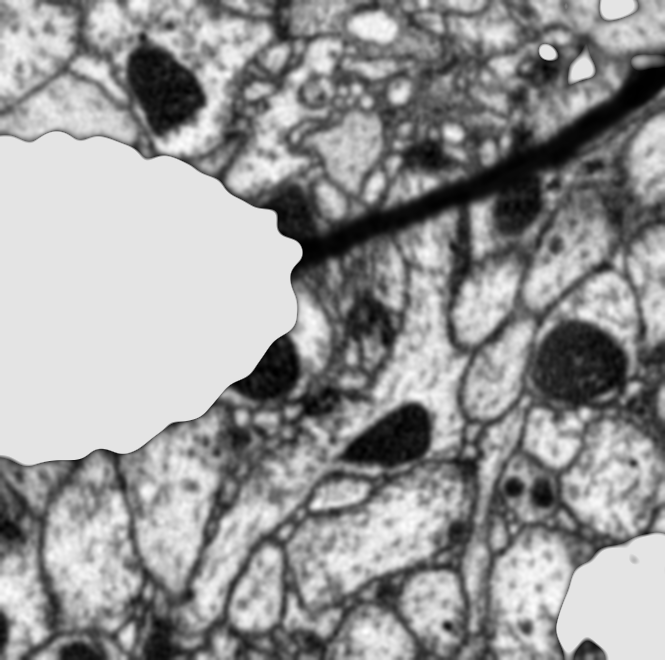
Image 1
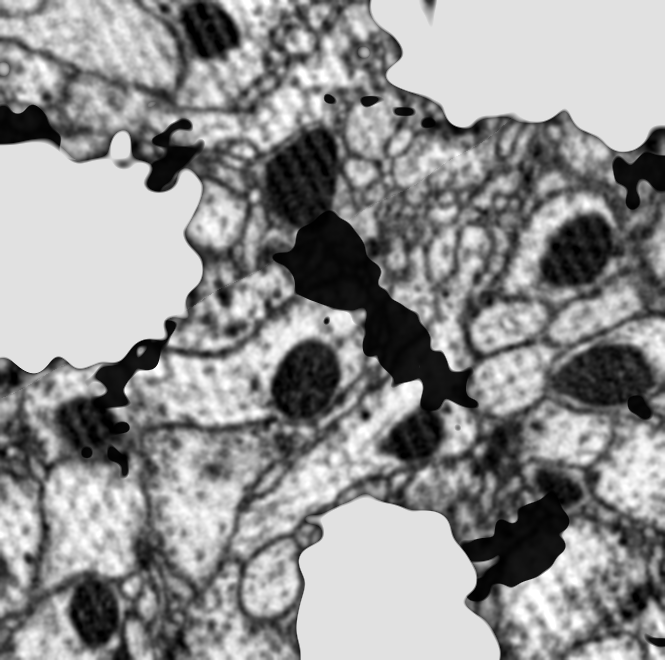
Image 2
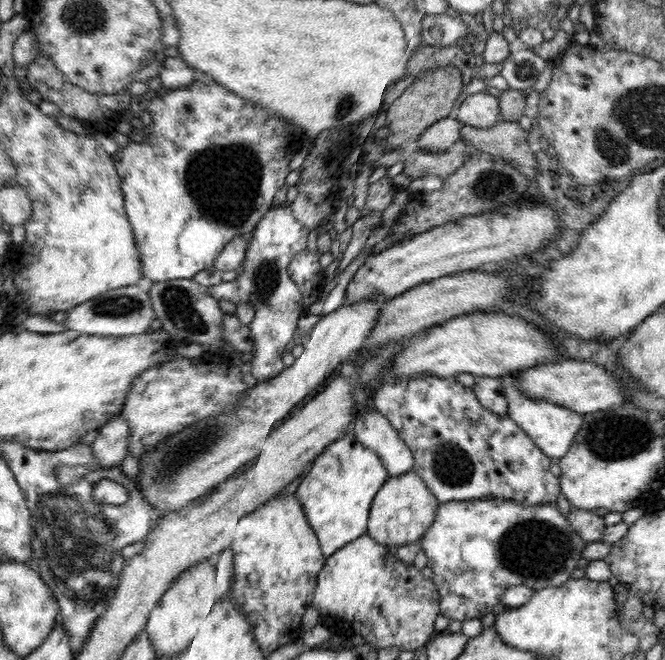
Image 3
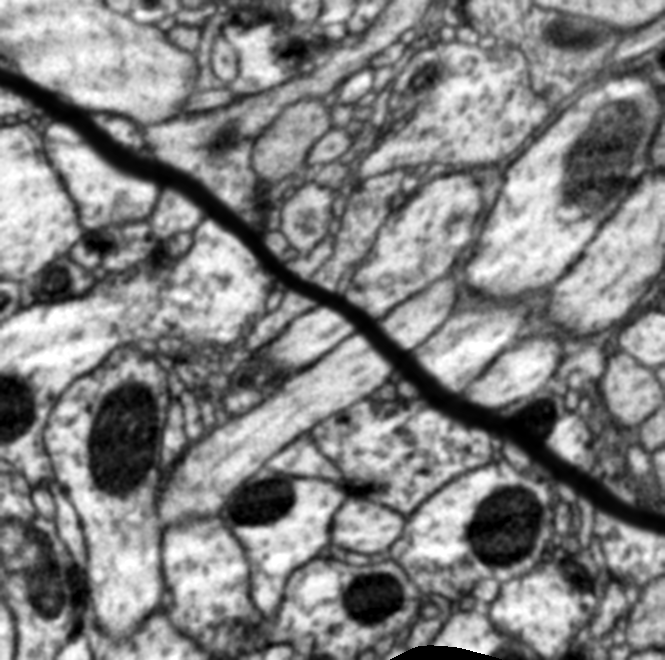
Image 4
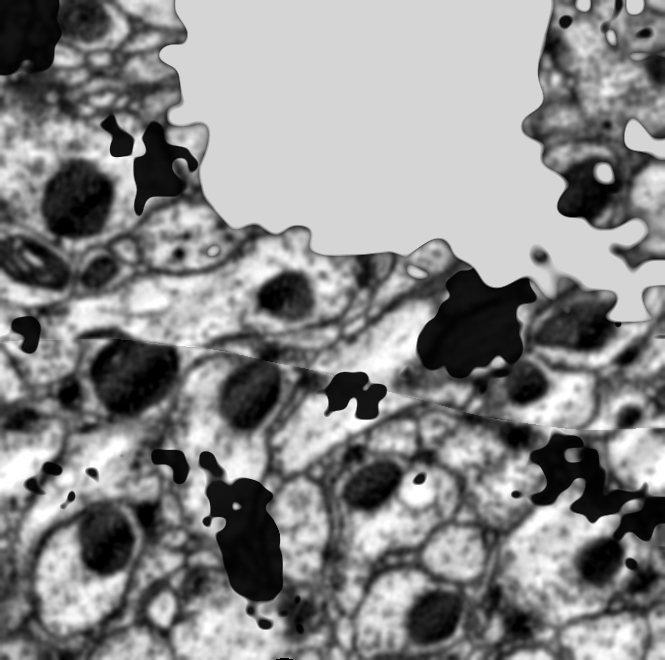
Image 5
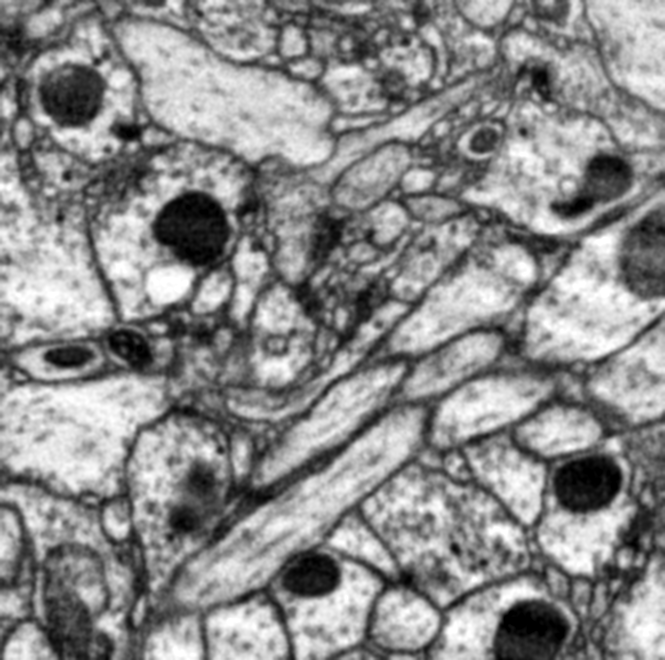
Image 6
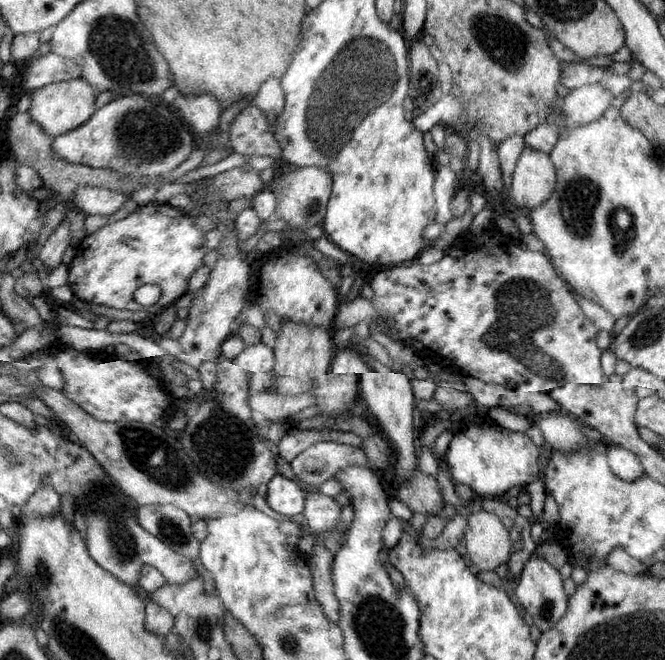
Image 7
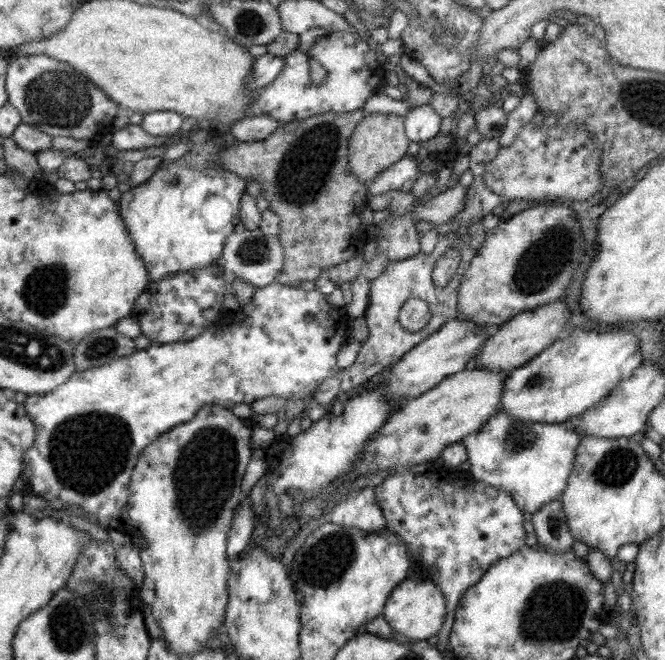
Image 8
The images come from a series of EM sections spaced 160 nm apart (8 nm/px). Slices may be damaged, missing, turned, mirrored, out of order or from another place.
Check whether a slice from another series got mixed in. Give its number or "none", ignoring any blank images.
7

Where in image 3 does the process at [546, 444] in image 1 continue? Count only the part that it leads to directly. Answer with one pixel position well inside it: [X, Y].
[551, 426]

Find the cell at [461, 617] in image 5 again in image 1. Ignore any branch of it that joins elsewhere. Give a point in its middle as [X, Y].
[371, 641]

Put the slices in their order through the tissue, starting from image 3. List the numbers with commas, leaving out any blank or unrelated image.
3, 6, 4, 8, 5, 2, 1

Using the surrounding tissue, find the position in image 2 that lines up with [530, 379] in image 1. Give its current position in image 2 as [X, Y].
[567, 376]

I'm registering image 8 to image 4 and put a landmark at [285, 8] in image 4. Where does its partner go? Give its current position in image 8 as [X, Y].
[367, 34]

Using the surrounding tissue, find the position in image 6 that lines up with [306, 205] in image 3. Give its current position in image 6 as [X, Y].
[280, 250]

